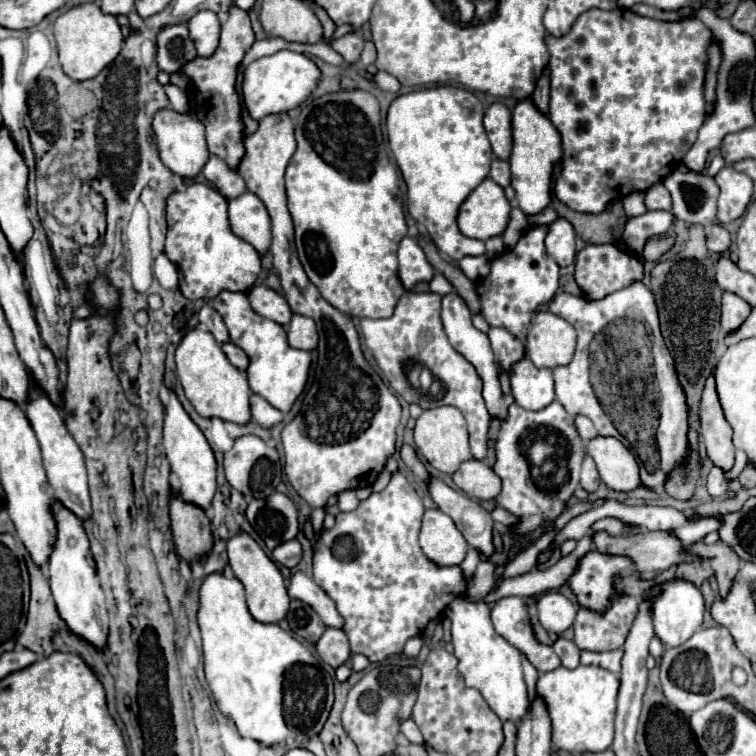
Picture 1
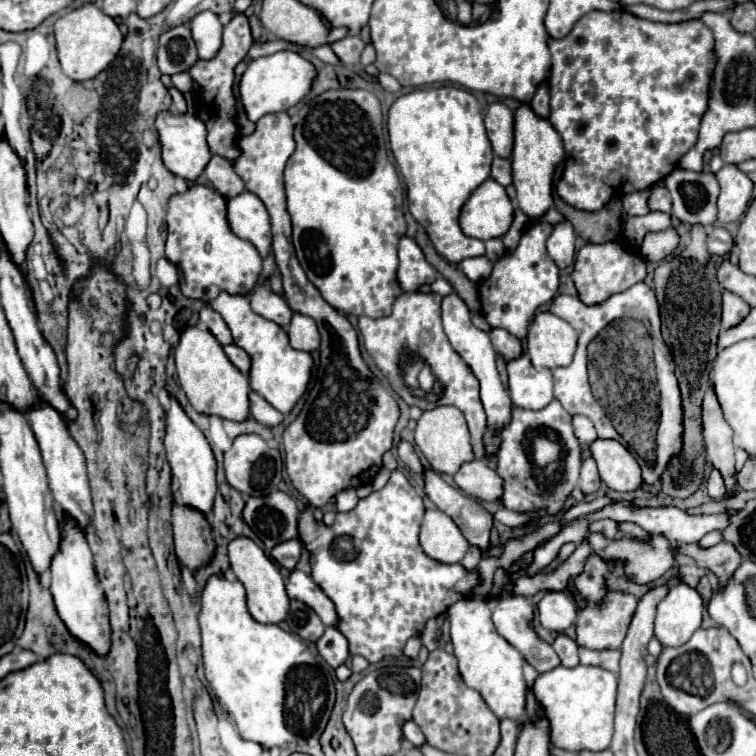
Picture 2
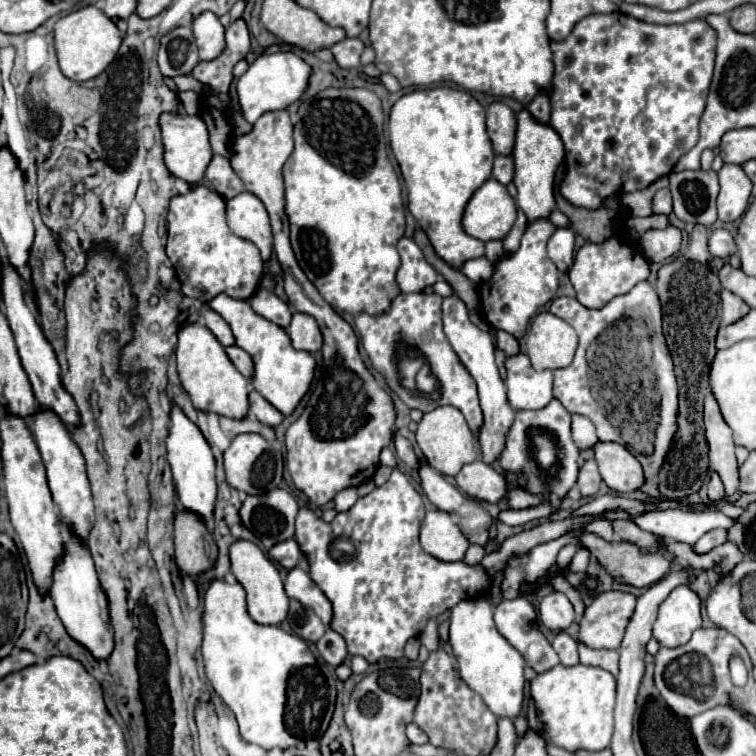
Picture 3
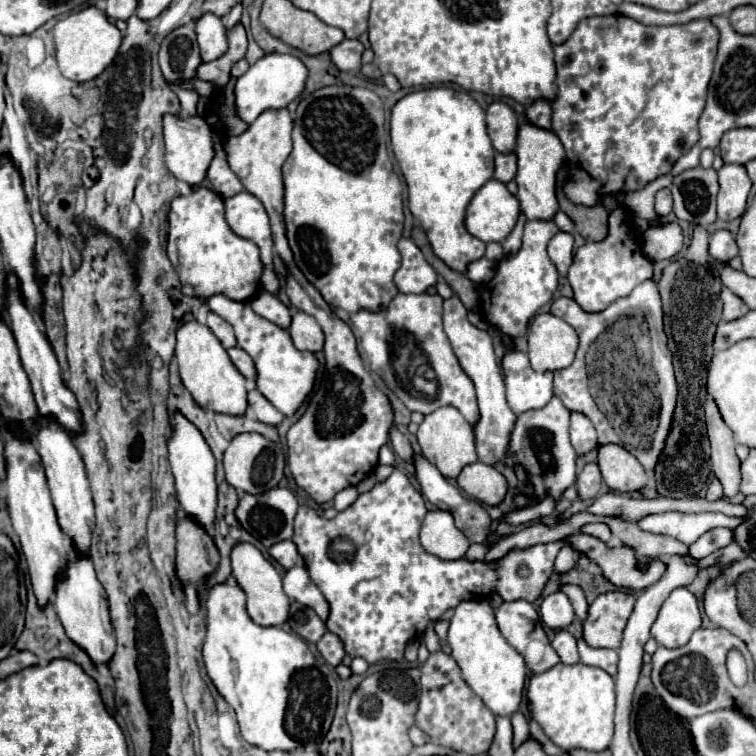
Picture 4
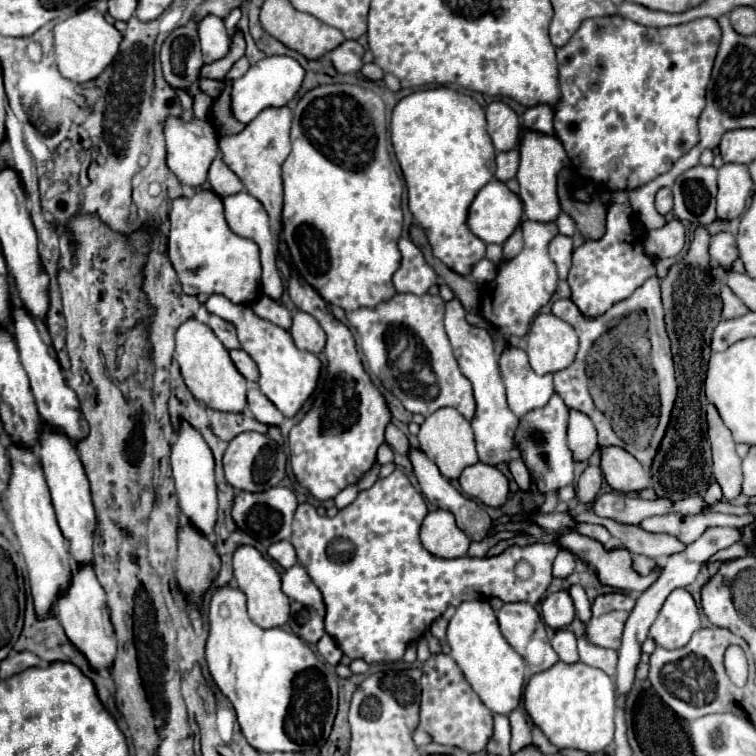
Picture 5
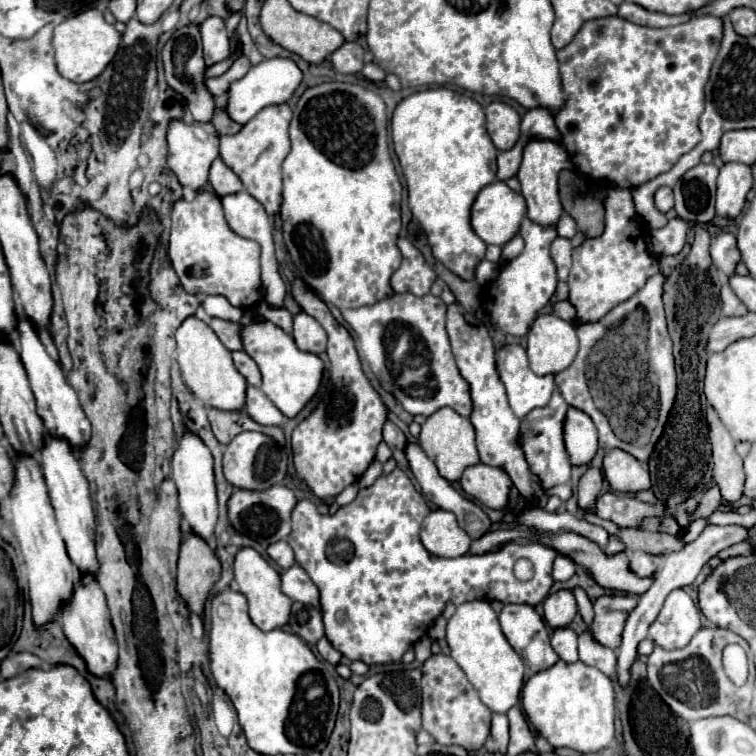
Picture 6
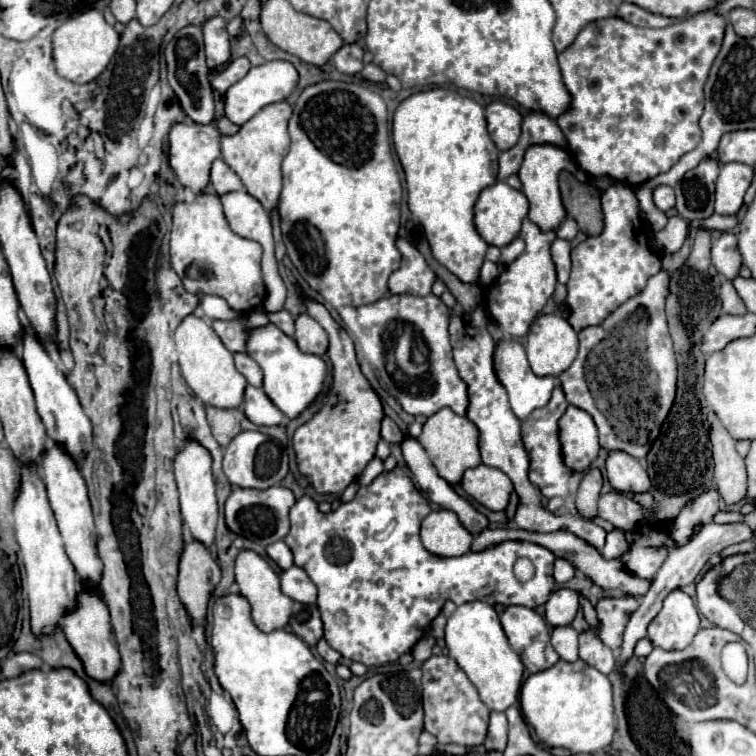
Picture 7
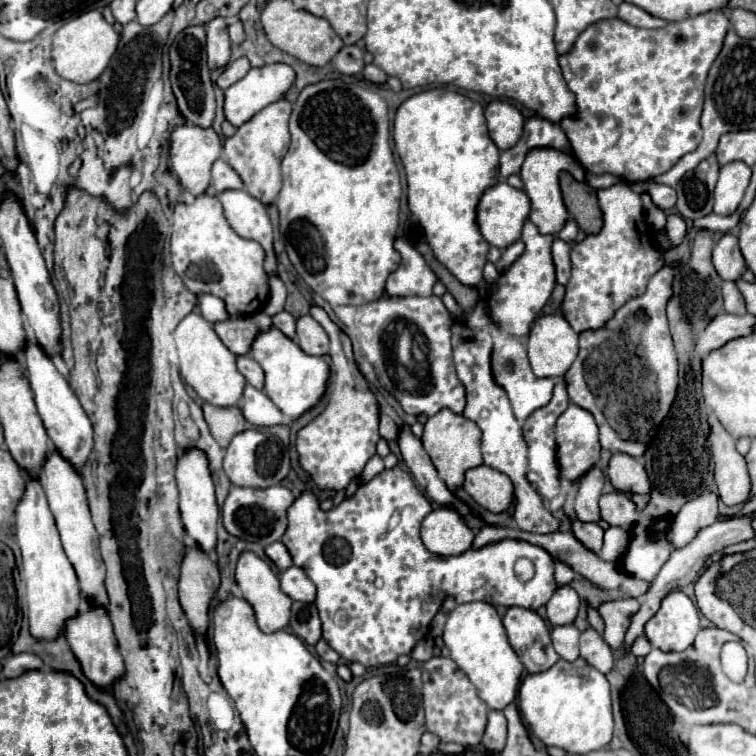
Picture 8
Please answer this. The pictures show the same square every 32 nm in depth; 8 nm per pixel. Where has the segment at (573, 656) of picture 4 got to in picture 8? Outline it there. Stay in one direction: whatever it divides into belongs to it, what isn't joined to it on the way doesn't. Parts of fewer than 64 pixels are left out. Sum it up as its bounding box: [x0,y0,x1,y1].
[552,624,580,662]

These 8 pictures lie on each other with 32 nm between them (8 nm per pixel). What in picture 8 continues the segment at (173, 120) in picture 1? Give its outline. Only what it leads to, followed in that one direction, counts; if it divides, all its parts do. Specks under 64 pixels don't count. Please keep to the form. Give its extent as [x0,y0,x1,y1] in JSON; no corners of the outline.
[170,124,222,196]

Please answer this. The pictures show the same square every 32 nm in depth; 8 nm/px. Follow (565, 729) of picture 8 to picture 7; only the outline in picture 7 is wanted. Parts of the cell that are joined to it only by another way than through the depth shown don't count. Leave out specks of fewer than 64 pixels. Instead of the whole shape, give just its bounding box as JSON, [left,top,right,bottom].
[520,660,616,754]

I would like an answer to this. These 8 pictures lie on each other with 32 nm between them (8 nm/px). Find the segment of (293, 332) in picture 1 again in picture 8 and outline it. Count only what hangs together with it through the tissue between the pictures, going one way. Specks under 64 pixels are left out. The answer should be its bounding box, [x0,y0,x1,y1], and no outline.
[296,316,328,356]

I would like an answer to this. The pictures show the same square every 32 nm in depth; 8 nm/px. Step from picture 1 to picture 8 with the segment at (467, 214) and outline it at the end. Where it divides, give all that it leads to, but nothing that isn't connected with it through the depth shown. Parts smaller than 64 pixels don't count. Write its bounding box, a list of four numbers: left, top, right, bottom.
[476,182,530,248]

